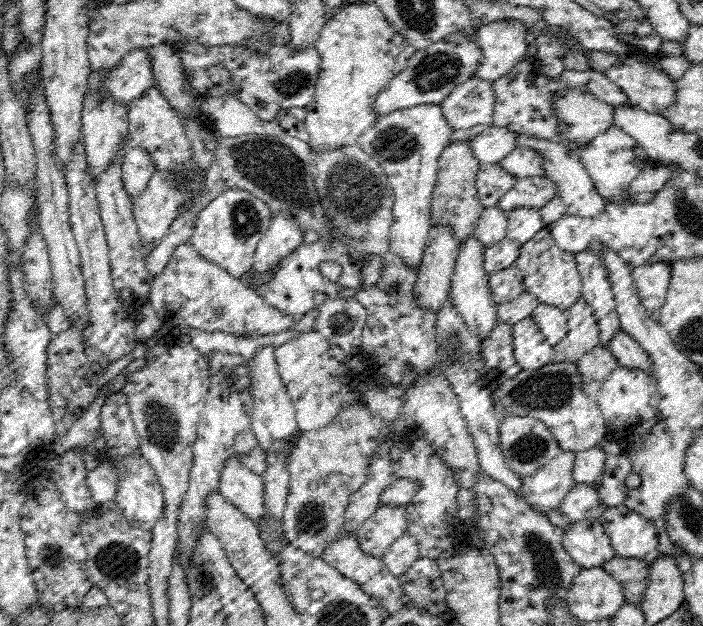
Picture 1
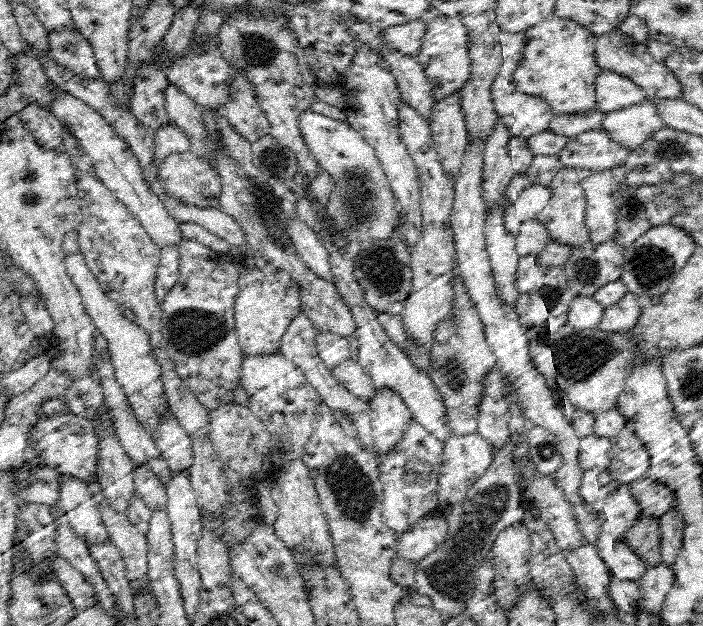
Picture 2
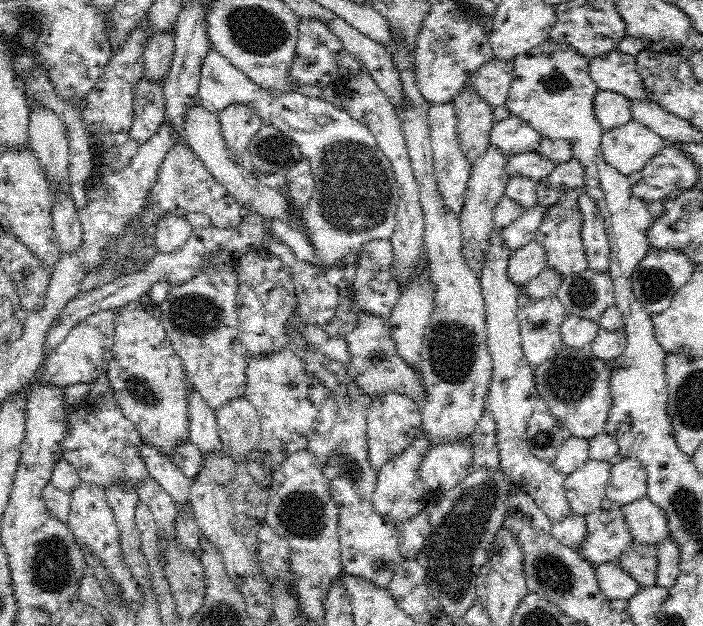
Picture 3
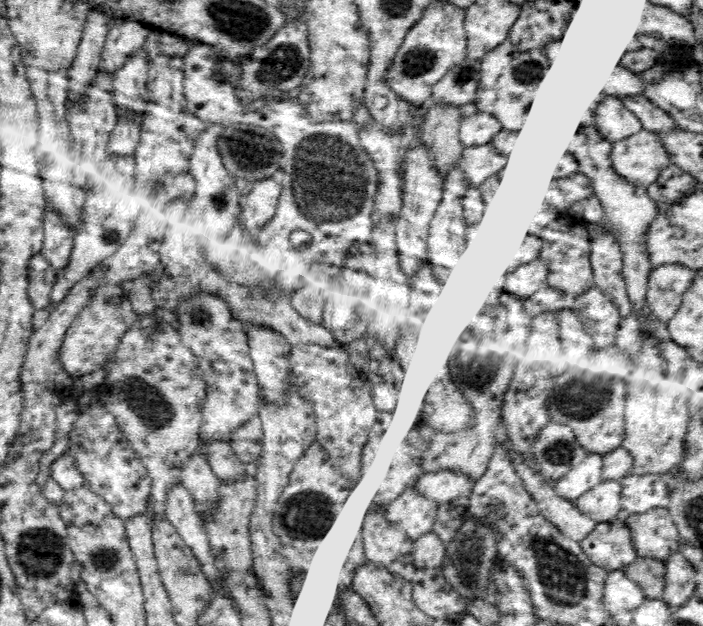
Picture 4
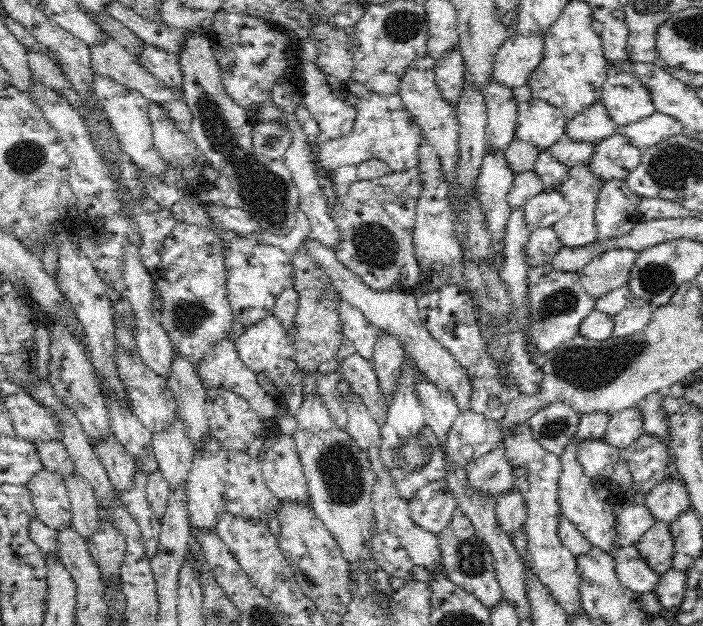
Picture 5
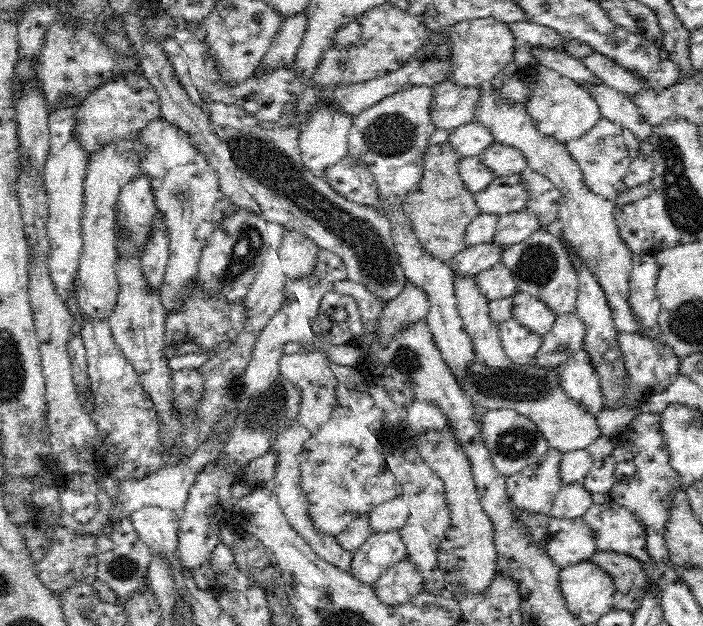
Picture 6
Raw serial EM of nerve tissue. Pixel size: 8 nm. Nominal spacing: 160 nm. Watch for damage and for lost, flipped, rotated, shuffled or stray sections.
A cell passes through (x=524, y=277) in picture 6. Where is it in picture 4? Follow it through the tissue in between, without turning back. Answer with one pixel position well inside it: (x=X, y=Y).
(x=566, y=247)

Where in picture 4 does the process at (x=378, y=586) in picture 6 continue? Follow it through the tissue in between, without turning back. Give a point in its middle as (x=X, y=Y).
(x=430, y=550)

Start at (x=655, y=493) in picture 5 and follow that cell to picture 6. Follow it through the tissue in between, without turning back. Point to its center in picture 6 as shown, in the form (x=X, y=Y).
(x=616, y=530)

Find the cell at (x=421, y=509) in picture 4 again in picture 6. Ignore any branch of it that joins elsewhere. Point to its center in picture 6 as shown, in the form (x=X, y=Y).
(x=386, y=548)

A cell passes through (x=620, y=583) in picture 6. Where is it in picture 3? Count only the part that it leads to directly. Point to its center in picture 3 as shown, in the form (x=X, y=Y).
(x=641, y=560)

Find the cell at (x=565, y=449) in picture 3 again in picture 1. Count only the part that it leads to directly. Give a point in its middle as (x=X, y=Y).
(x=545, y=490)

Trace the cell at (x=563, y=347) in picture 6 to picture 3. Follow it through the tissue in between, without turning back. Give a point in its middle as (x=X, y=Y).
(x=587, y=294)

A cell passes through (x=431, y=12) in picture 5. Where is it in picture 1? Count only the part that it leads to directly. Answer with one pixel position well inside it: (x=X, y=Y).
(x=433, y=73)

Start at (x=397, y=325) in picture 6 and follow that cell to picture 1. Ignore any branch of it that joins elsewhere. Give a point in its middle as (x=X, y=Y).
(x=434, y=282)

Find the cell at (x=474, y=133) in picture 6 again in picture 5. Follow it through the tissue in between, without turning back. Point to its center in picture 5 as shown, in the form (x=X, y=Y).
(x=538, y=122)

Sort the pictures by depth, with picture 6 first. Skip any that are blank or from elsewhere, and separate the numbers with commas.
6, 1, 4, 3, 2, 5

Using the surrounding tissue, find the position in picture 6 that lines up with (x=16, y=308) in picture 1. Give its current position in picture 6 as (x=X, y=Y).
(x=21, y=317)

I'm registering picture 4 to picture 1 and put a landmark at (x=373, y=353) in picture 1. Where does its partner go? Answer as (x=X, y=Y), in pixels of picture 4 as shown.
(x=373, y=352)

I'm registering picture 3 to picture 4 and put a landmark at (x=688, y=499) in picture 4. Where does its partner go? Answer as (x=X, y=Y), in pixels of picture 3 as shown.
(x=670, y=491)

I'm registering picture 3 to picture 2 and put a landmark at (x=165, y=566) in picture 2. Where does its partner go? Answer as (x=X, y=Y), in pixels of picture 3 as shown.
(x=162, y=550)

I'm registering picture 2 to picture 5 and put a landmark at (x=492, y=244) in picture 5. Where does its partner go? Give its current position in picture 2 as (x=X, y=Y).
(x=495, y=260)

